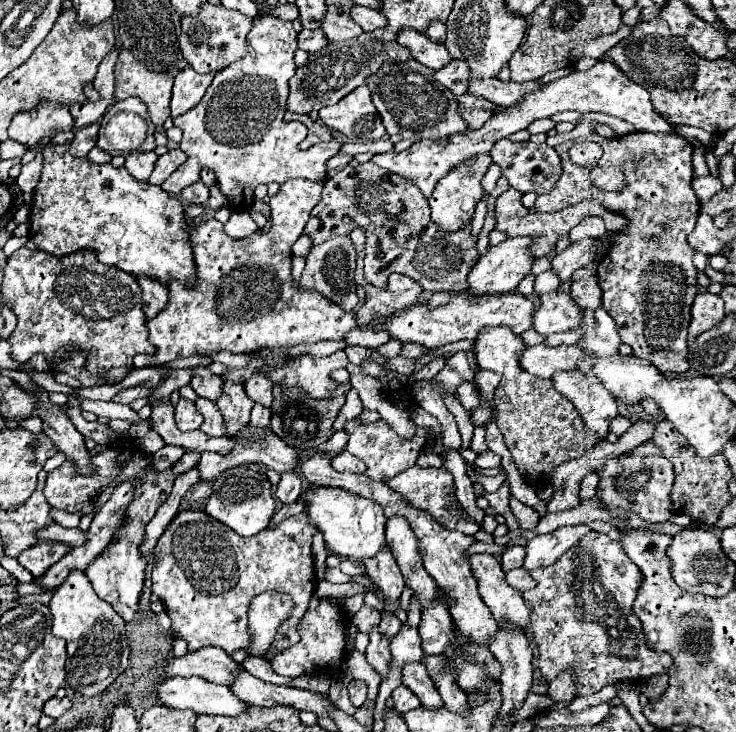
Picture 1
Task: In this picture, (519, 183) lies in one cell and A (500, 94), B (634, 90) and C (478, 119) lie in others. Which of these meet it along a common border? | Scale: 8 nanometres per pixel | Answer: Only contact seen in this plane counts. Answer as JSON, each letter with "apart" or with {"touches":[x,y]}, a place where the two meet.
{"A":"apart","B":{"touches":[497,141]},"C":"apart"}

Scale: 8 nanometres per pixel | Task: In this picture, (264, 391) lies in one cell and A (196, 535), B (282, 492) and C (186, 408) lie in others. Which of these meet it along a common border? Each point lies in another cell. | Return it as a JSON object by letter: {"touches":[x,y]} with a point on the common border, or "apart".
{"A":"apart","B":"apart","C":"apart"}

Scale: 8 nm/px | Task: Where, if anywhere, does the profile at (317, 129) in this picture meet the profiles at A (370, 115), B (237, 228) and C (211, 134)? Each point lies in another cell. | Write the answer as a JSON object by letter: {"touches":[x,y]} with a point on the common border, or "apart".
{"A":{"touches":[324,125]},"B":"apart","C":{"touches":[305,133]}}

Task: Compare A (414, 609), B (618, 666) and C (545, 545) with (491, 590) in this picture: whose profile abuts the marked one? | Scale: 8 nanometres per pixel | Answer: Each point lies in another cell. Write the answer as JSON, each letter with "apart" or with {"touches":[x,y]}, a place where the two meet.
{"A":"apart","B":{"touches":[529,606]},"C":"apart"}

